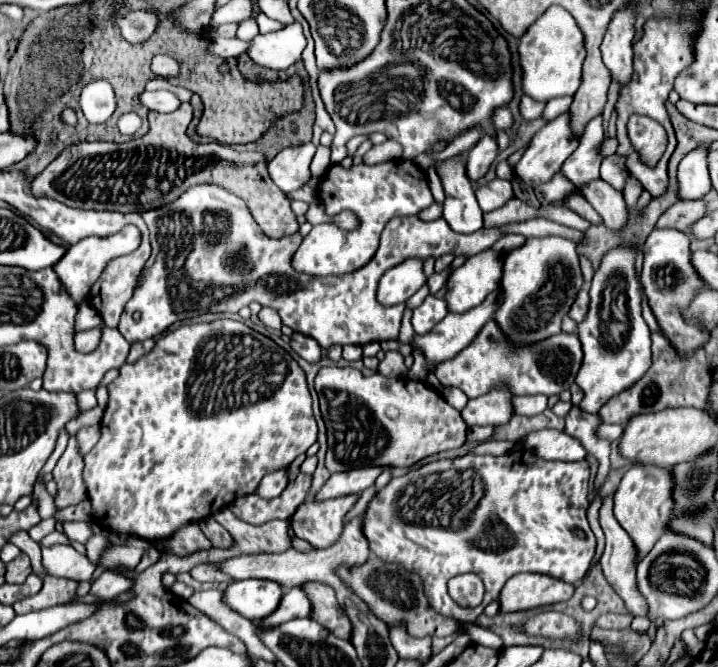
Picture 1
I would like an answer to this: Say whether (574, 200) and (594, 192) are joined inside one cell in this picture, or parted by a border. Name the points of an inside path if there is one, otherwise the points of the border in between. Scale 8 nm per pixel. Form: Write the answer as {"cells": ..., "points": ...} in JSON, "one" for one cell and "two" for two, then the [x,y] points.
{"cells":"two","points":[[579,192],[592,205],[592,208],[594,208],[594,210],[596,210],[596,212],[598,212],[598,214],[602,217],[603,223]]}

